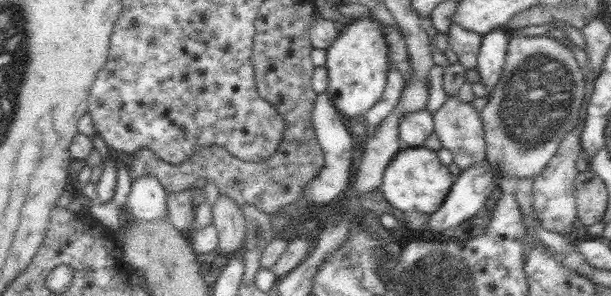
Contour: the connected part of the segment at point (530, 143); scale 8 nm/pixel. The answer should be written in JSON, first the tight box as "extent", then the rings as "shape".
{"extent":[479,34,587,179],"shape":[[[512,34],[508,40],[506,62],[496,88],[488,96],[487,105],[479,112],[485,132],[486,158],[491,166],[500,166],[502,179],[533,178],[547,168],[556,154],[562,139],[570,133],[582,112],[582,103],[587,100],[583,70],[578,65],[574,52],[560,41],[545,35],[529,37]]]}

